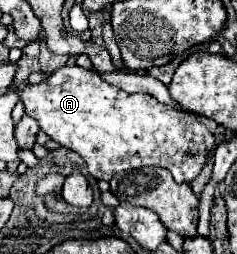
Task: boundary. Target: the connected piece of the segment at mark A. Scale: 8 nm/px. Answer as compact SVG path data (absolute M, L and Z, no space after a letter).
M65 65L57 69L53 75L49 75L45 81L37 85L25 85L17 89L19 101L25 103L25 113L39 121L39 127L59 145L77 151L85 163L87 171L95 179L111 181L115 173L139 169L145 165L165 167L171 171L173 179L177 183L189 183L193 181L201 167L205 165L209 153L215 147L213 133L201 123L201 119L193 113L179 111L173 107L167 107L145 93L125 93L101 79L97 71L83 69L79 65Z

